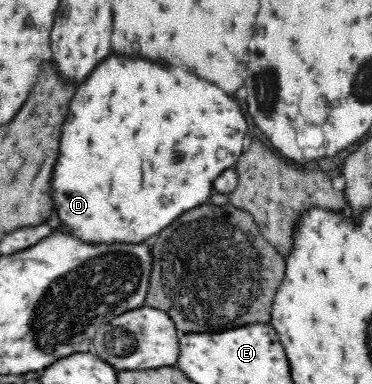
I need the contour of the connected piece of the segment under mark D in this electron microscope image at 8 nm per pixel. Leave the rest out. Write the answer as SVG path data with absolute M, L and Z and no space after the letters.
M109 55L97 69L83 81L83 85L77 87L75 97L71 101L67 121L64 121L60 138L58 141L57 162L55 162L55 173L51 181L51 197L55 201L57 217L61 219L61 225L75 235L77 239L91 243L91 245L103 245L103 243L143 243L155 233L163 231L167 225L171 225L179 215L194 207L209 203L210 197L215 193L214 179L219 177L223 171L234 168L239 155L243 151L243 139L247 131L247 121L243 117L243 111L239 103L217 89L215 85L207 83L205 79L199 79L191 73L183 73L183 69L163 69L159 63L143 61L143 59L127 59L119 55Z

